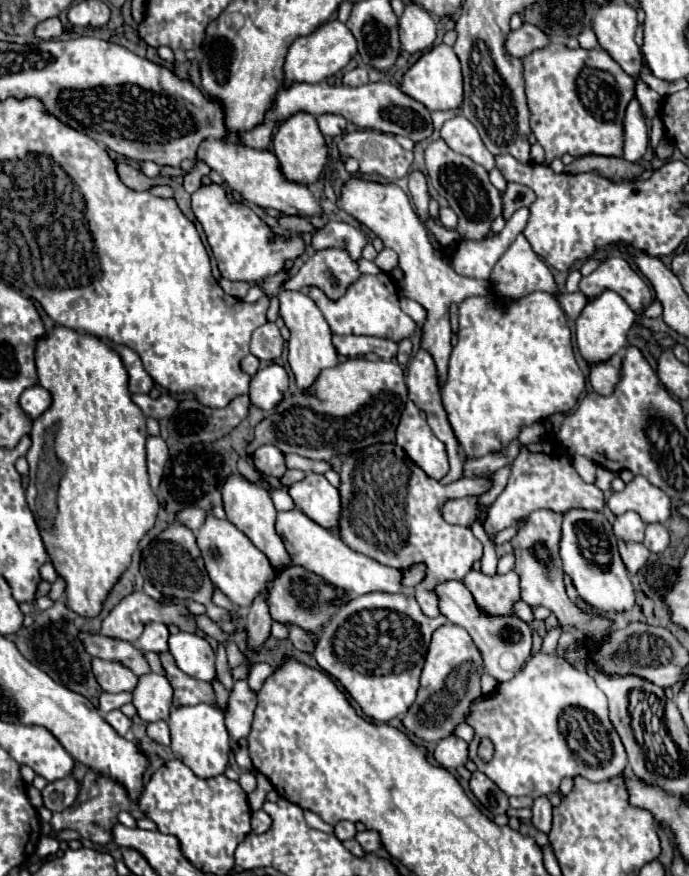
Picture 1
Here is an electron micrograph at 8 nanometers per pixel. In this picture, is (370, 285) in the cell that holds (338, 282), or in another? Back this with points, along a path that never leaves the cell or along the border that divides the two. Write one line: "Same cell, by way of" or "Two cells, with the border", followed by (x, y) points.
Two cells, with the border (310, 287), (318, 287), (328, 298), (337, 300), (346, 293), (348, 286), (351, 286), (352, 282), (355, 282), (361, 274)

